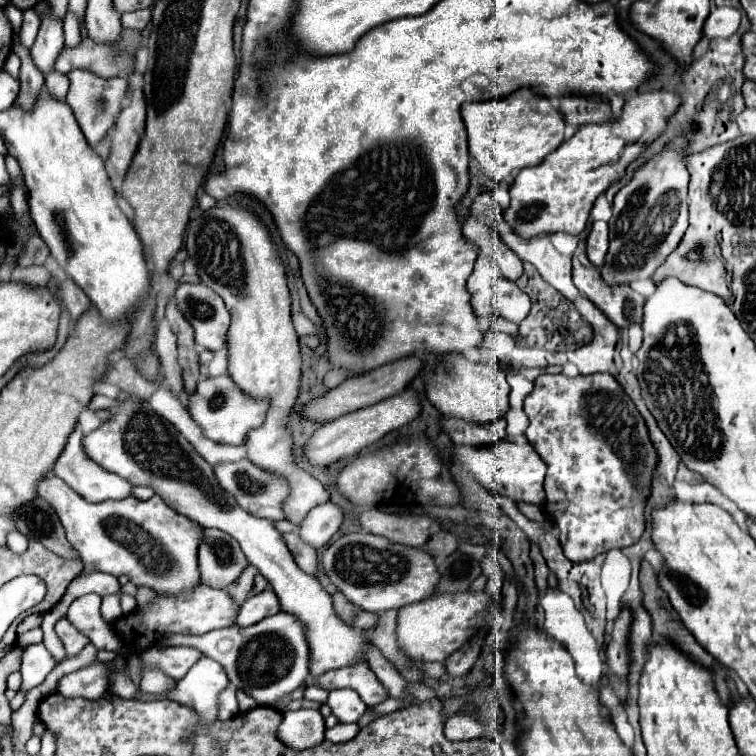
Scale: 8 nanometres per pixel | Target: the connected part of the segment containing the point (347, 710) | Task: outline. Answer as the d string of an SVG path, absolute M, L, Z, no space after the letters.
M336 688L336 690L332 690L326 704L332 708L332 714L340 722L358 722L360 716L368 708L366 704L362 704L360 696L354 690L348 690L348 688Z

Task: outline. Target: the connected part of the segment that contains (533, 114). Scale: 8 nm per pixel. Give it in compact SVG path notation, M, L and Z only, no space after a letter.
M526 88L506 98L466 102L462 106L462 120L468 130L470 156L476 158L482 172L496 182L506 180L514 170L540 164L546 154L562 144L566 128L562 114L552 102Z

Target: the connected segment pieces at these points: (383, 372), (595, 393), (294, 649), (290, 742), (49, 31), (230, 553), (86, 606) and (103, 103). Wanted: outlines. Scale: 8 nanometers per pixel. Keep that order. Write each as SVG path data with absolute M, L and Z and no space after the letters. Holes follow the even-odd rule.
M414 356L410 358L402 358L402 360L396 360L392 364L384 364L380 368L374 368L370 372L364 372L364 374L356 374L356 376L350 376L346 382L342 382L340 386L328 390L326 394L318 396L318 398L312 398L308 404L304 404L304 408L300 410L302 418L308 420L308 422L332 422L344 414L350 414L354 410L360 410L360 408L368 408L372 404L378 404L394 394L400 394L406 384L416 376L416 372L420 370L422 362Z
M542 374L536 378L534 382L534 390L532 394L526 396L524 400L524 412L530 420L530 426L526 430L526 438L530 440L530 444L534 446L534 450L542 456L544 464L548 466L548 474L544 480L544 490L546 490L546 504L548 504L548 514L554 520L554 526L558 528L560 534L560 544L564 550L564 556L572 562L586 562L598 554L604 554L612 548L626 548L636 544L644 530L646 530L646 518L644 518L644 510L646 510L646 496L650 494L650 482L654 478L656 472L656 464L658 464L658 454L654 452L654 444L650 444L650 434L646 430L646 422L644 418L638 414L636 406L632 404L630 396L626 396L622 392L622 386L614 380L614 376L610 374L592 374L592 376L576 376L576 378L568 378L564 374Z
M280 612L276 616L278 620L266 618L260 620L254 626L246 628L220 628L206 632L202 636L190 636L190 634L166 634L156 640L168 642L166 646L192 646L198 648L202 654L218 660L228 678L230 684L234 684L238 690L244 690L248 696L252 696L258 706L274 706L284 696L292 694L298 686L302 686L306 680L310 680L308 674L308 644L304 636L302 622L286 612Z
M318 710L284 712L278 738L290 748L312 748L324 740L324 718Z
M48 6L46 12L42 14L42 22L40 22L40 30L38 30L36 42L30 48L32 60L46 74L48 70L52 70L54 60L56 60L56 56L58 56L58 52L62 48L64 48L62 20Z
M206 528L198 548L200 578L210 588L226 588L248 564L238 542L222 530Z
M94 594L80 596L68 608L66 618L72 624L76 624L76 628L82 634L86 634L90 638L90 642L98 650L120 650L122 648L122 642L114 634L112 626L108 622L104 622L104 618L100 614L100 602L102 602L102 598L98 598Z
M72 70L68 74L68 78L70 78L70 90L68 90L66 102L72 108L76 122L80 124L80 130L84 132L88 144L96 146L98 142L104 140L104 136L114 126L114 120L122 110L122 100L128 90L128 80L124 80L124 78L104 80L104 78L98 78L96 74L86 72L86 70ZM104 120L108 122L108 126L104 124Z

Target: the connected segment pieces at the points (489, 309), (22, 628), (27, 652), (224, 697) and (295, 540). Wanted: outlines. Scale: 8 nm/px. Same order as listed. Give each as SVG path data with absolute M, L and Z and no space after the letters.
M478 256L474 270L468 278L468 292L470 292L470 304L478 318L490 320L494 316L494 306L490 304L492 298L492 282L496 278L496 270L490 264L488 258Z
M30 614L30 616L26 616L20 624L18 624L18 634L24 634L24 632L28 632L28 630L32 630L32 628L38 628L42 624L42 614Z
M30 644L22 648L22 690L32 690L34 686L42 684L48 672L54 668L54 660L46 654L44 644Z
M226 688L219 696L218 719L229 720L239 713L236 693L232 688Z
M284 534L284 540L286 540L296 564L300 566L300 570L304 570L310 576L318 576L318 554L316 554L316 548L310 548L310 544L302 542L298 534Z

